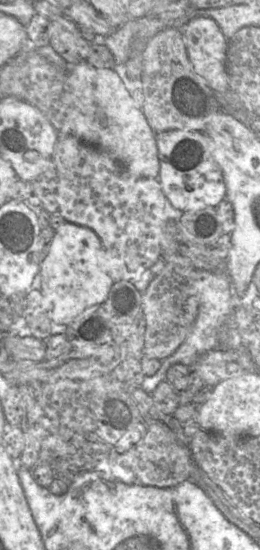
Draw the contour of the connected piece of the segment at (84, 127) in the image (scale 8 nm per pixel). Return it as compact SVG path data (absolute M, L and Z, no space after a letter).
M85 61L69 67L68 110L71 135L107 152L136 177L158 178L159 158L156 134L113 69L97 69Z

